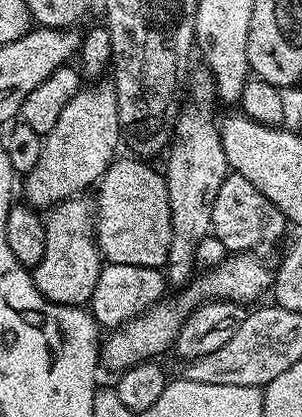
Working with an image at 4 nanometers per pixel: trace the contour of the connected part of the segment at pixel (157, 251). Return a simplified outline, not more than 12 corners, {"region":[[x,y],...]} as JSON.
{"region":[[117,156],[95,186],[109,265],[160,269],[170,251],[163,172]]}

